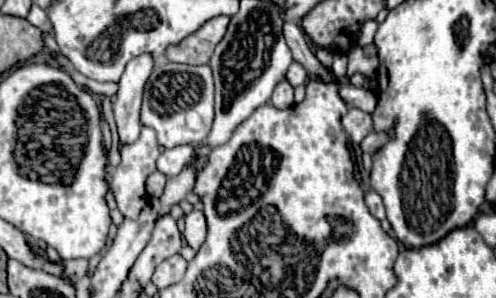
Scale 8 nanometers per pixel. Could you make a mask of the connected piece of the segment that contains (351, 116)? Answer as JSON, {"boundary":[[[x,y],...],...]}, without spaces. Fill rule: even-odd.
{"boundary":[[[349,109],[343,117],[343,127],[351,139],[353,145],[361,143],[363,137],[367,137],[373,131],[373,121],[369,113],[363,113],[361,109]]]}

